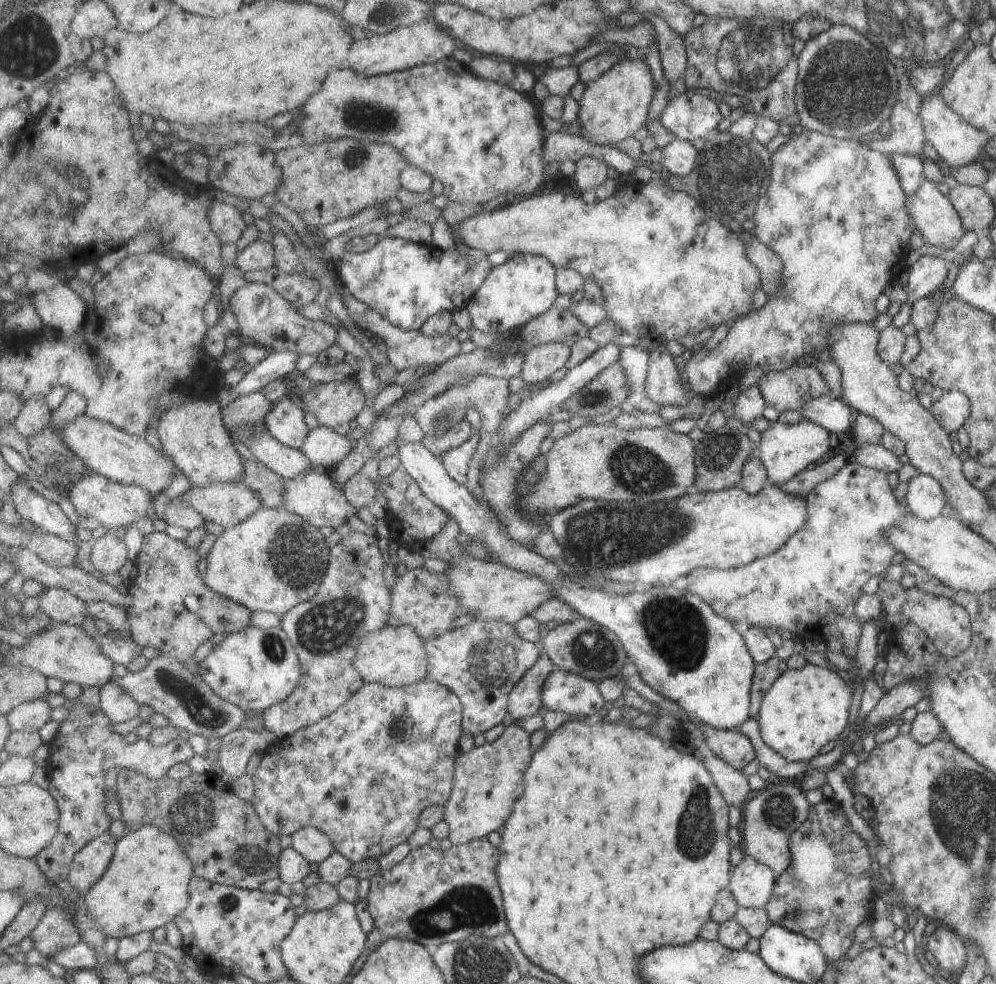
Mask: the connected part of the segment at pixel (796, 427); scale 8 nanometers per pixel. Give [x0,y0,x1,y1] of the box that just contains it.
[757,420,830,486]

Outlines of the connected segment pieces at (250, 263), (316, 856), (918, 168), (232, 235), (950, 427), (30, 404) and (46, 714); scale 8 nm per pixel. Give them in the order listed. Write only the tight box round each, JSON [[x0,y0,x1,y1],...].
[[236,237,276,272],[292,826,337,865],[884,152,924,196],[210,200,250,244],[928,389,970,437],[14,396,52,436],[7,699,52,732]]

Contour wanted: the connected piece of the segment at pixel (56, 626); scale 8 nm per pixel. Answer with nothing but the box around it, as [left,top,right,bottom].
[4,621,116,688]

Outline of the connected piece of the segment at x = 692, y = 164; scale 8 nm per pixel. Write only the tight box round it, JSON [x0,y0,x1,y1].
[663,139,698,176]

